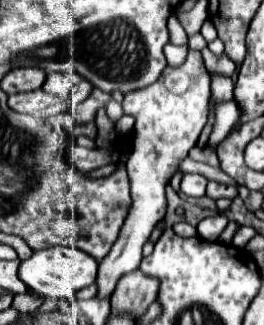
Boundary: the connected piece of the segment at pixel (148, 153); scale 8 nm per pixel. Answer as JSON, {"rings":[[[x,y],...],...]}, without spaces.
{"rings":[[[189,51],[187,61],[181,67],[165,67],[163,75],[159,77],[157,83],[139,89],[139,91],[131,91],[125,95],[123,99],[123,113],[131,115],[135,119],[135,129],[133,129],[133,155],[127,161],[127,173],[129,173],[129,181],[131,181],[131,197],[133,197],[133,205],[129,211],[129,217],[119,233],[117,243],[113,245],[113,249],[109,251],[109,255],[99,263],[99,275],[97,275],[97,299],[107,299],[111,297],[111,293],[115,291],[117,281],[129,273],[135,271],[141,263],[141,247],[145,245],[145,241],[149,239],[153,227],[157,225],[157,221],[161,221],[165,217],[165,185],[169,183],[171,175],[177,171],[179,163],[183,157],[187,157],[189,149],[195,147],[205,123],[207,123],[207,101],[211,97],[211,77],[203,65],[203,57],[199,51]]]}

